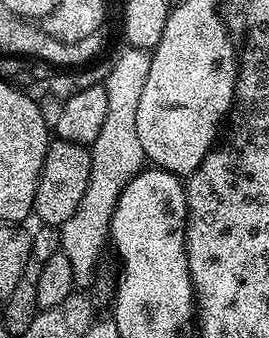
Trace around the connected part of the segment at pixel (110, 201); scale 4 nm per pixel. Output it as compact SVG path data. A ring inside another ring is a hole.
M125 47L125 50L114 60L105 76L104 87L107 91L107 119L99 130L99 139L89 149L91 155L91 179L79 207L67 223L59 227L61 235L60 252L71 259L77 285L85 287L93 277L93 264L107 249L109 224L117 206L119 195L136 173L146 168L147 162L143 143L139 143L136 115L139 111L139 99L143 87L147 84L147 75L151 71L151 53L147 49Z

